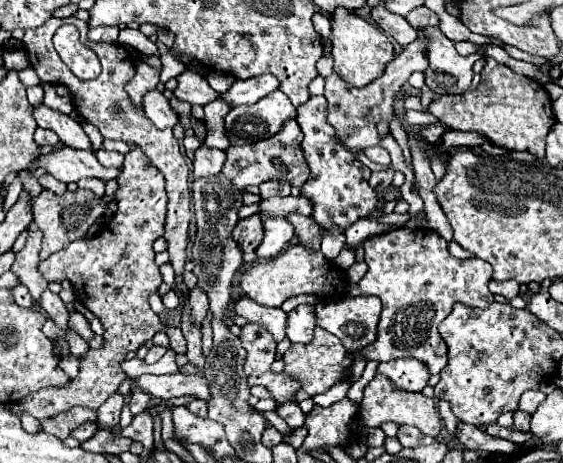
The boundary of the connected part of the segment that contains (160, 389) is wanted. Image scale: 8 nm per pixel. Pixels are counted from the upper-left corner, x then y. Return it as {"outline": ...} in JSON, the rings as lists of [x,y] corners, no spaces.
{"outline":[[[172,373],[172,375],[142,375],[136,379],[136,385],[146,391],[148,395],[154,395],[162,401],[168,401],[172,397],[184,397],[190,395],[194,399],[210,401],[210,385],[204,375],[186,375],[186,373]]]}

